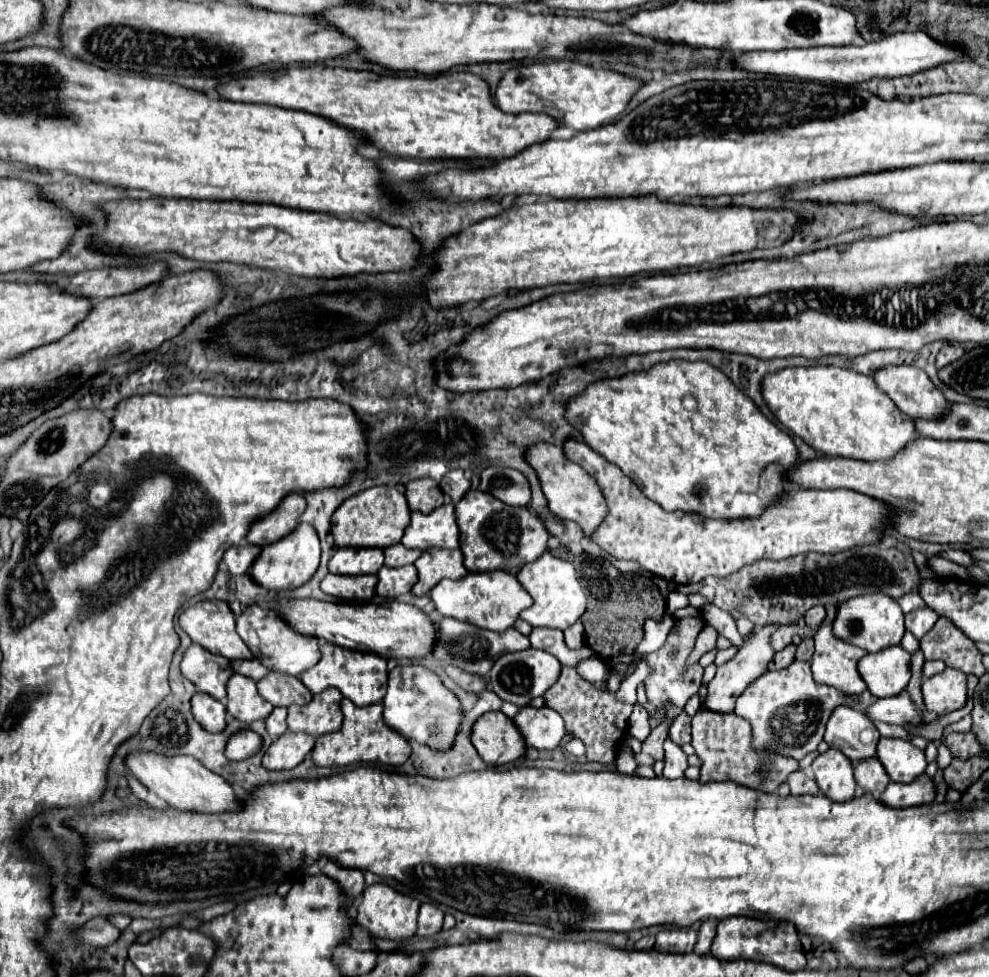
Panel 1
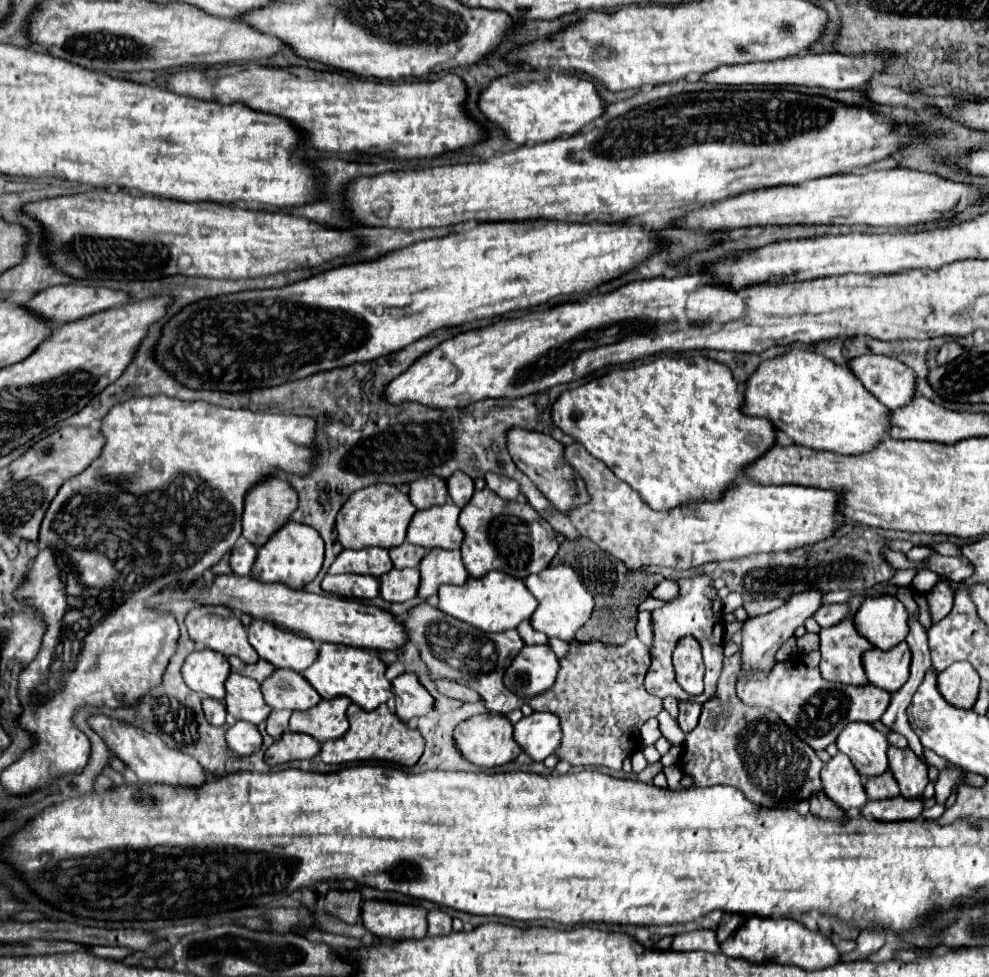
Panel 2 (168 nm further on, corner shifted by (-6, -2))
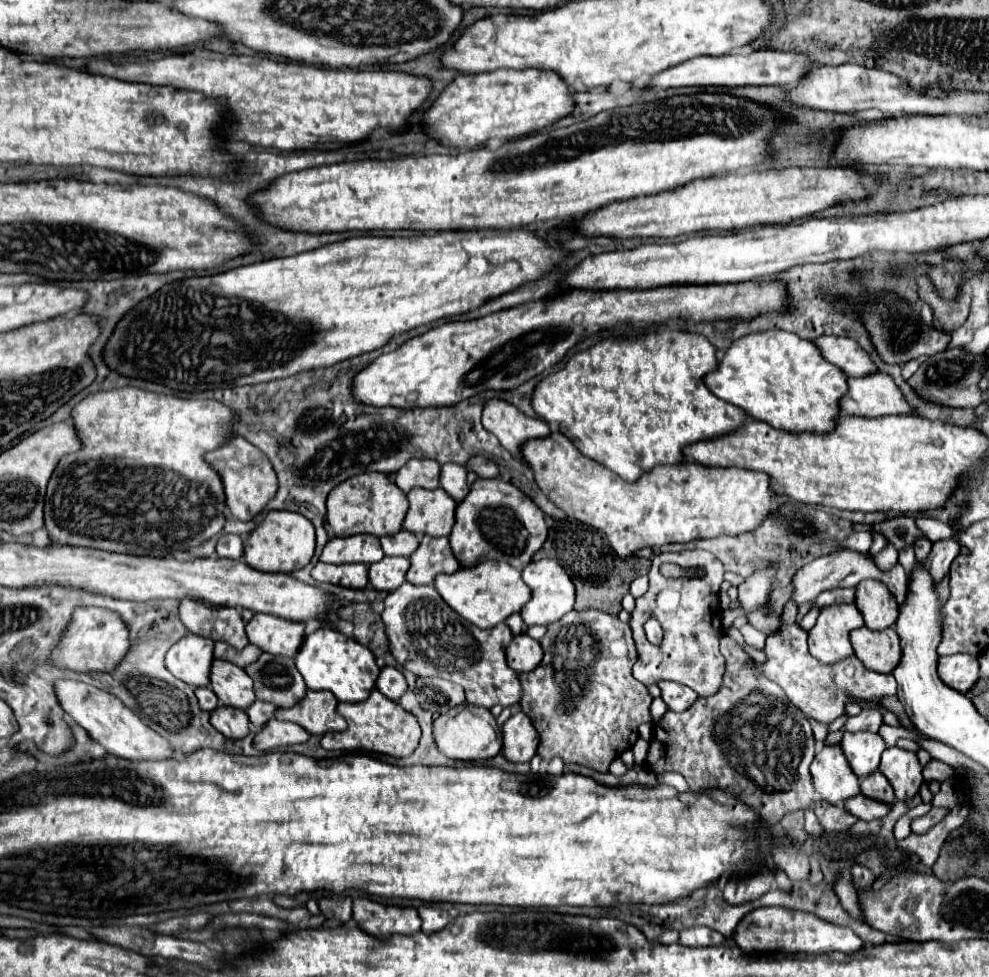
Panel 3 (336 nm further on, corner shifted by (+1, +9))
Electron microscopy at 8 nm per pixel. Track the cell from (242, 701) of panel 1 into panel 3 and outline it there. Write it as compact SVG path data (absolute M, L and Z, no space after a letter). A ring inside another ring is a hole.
M215 660L211 666L211 688L225 706L247 710L255 702L253 680L231 662Z

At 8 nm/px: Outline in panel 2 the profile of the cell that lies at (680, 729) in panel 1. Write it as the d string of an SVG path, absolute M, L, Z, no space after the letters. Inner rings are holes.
M678 701L678 725L684 733L690 733L698 725L702 705L694 701Z

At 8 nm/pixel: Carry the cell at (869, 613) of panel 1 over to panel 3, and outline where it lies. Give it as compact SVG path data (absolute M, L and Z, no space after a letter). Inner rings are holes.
M865 580L859 582L855 590L857 610L863 614L865 626L869 630L885 630L897 622L897 602L883 582Z

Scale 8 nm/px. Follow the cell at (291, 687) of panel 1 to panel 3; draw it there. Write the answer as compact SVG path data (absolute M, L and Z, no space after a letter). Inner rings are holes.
M261 654L253 666L245 672L255 682L255 694L263 702L271 702L279 708L295 706L307 692L305 680L299 674L293 658Z

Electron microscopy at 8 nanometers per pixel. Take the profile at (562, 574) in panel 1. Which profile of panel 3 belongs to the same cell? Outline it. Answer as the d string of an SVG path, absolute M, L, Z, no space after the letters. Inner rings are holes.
M545 558L545 560L539 560L539 562L531 562L523 570L523 580L533 590L533 598L521 610L521 618L525 620L527 626L535 626L535 624L547 626L549 622L557 622L561 616L565 616L567 612L573 610L575 586L573 586L569 574L563 570L563 566L557 560Z

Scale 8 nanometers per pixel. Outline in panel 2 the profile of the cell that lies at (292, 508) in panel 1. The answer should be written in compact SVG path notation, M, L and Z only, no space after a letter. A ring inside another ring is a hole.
M272 475L266 481L256 483L244 497L244 515L242 515L242 537L248 539L250 543L256 545L264 545L268 541L268 537L272 533L276 533L276 529L280 529L288 517L292 515L292 511L298 507L298 495L296 491L290 487L288 481Z

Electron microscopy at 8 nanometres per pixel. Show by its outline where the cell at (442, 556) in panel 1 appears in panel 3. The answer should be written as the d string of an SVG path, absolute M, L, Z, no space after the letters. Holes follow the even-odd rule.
M423 536L419 548L409 556L409 560L411 568L407 572L407 582L411 584L433 584L437 574L453 574L459 570L448 537Z

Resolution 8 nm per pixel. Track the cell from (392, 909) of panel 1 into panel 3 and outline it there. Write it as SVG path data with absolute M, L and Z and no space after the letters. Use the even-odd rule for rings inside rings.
M369 898L353 900L353 920L361 930L377 938L389 934L415 934L421 930L421 918L413 906L387 906Z

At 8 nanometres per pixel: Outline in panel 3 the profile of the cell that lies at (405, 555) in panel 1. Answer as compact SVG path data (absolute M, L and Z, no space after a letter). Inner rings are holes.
M399 530L393 536L383 536L381 546L385 556L409 556L419 546L419 538L407 530Z

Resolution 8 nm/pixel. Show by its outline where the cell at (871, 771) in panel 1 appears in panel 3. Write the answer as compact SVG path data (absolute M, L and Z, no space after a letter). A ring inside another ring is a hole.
M879 770L861 780L861 792L867 798L875 798L879 802L889 802L889 804L895 802L893 788L889 786L889 780L885 780L885 776L881 776Z

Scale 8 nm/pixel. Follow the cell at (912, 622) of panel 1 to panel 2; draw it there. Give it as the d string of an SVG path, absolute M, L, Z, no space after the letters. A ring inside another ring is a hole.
M942 577L934 589L930 593L926 593L928 605L930 605L930 613L932 613L932 621L940 621L948 615L948 611L952 611L954 605L954 593L948 585L950 581L946 577Z

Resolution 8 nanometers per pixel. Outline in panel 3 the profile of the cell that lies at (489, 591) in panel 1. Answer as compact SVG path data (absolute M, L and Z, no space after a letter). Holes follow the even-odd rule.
M493 560L481 562L471 568L459 568L455 574L439 574L435 578L435 588L459 616L479 628L497 626L511 614L519 612L531 600L531 590L521 580L521 572L513 570L513 566L505 562Z

